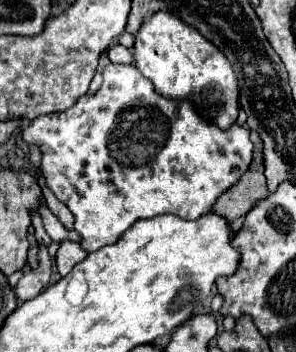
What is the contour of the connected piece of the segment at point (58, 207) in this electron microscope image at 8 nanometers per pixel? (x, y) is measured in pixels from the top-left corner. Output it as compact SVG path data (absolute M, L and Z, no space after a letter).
M39 178L39 184L41 184L41 188L43 188L43 196L45 196L45 202L47 202L47 208L67 226L67 228L73 228L73 214L69 212L69 208L63 204L63 202L59 202L55 196L53 196L53 192L45 186L45 182L43 182L43 178Z

